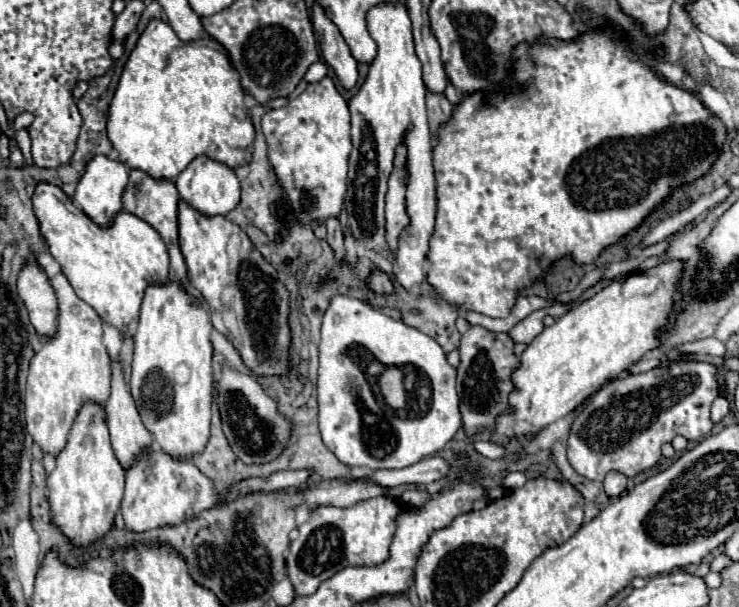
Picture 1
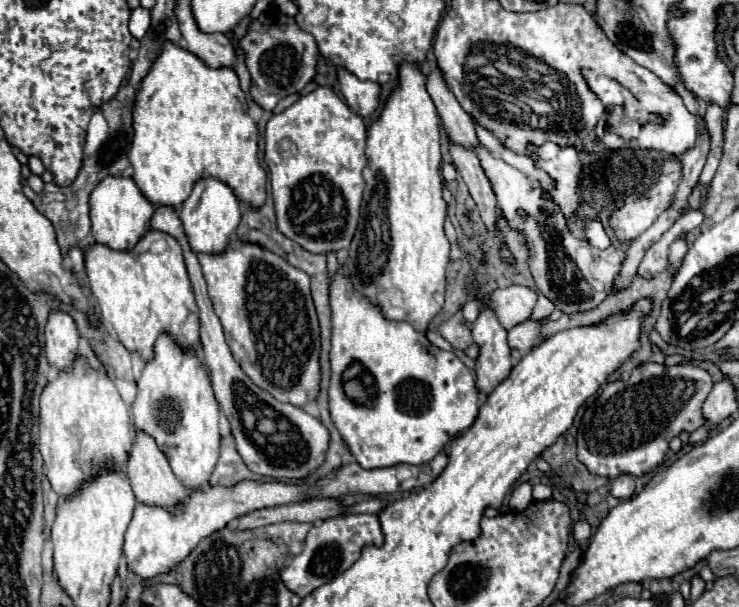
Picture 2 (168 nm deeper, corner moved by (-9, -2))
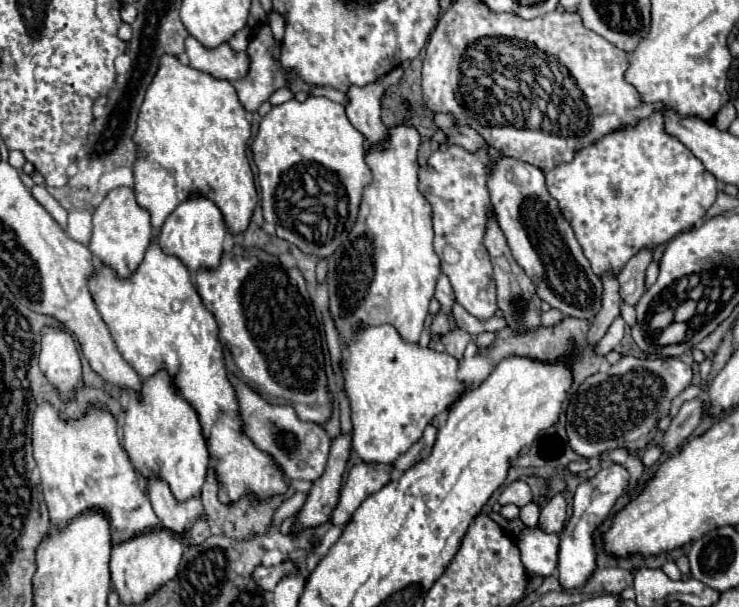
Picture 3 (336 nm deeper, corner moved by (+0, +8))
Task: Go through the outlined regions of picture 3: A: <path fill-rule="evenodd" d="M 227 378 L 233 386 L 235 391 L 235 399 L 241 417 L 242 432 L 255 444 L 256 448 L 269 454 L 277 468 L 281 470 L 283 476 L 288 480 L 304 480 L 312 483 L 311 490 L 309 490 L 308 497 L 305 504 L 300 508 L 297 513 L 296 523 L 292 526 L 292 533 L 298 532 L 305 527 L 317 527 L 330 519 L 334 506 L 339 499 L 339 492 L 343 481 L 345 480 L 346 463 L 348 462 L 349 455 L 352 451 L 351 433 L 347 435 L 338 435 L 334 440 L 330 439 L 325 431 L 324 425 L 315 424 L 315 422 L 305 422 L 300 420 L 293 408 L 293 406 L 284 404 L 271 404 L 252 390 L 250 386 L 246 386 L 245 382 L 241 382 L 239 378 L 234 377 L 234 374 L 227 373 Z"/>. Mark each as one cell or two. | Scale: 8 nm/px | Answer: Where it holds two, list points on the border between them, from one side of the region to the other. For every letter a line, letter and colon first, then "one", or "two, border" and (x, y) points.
A: two, border (332, 440), (325, 468), (312, 483)

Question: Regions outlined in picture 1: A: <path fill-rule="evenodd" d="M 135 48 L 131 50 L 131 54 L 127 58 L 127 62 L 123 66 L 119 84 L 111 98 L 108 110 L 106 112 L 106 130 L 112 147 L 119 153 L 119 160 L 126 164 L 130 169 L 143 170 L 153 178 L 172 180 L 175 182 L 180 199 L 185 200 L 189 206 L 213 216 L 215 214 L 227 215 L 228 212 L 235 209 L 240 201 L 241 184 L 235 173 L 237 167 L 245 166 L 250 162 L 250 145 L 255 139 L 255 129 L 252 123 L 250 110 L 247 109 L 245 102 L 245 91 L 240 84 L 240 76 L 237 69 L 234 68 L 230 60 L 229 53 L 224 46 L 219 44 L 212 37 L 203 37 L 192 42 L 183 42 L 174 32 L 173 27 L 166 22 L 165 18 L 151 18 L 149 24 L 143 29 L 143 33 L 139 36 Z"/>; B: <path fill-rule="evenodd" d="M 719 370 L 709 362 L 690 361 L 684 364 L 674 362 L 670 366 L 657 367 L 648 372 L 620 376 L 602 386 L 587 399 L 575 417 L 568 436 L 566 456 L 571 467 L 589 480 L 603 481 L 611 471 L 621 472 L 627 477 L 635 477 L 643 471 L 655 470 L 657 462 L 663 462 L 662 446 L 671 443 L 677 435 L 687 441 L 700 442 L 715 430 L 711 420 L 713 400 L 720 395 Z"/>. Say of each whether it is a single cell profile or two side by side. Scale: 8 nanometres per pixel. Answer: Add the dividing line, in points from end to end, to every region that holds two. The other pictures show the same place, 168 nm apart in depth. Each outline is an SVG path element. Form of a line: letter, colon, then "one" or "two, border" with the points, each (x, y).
A: two, border (235, 169), (222, 161), (212, 159), (208, 155), (200, 153), (173, 180)
B: one

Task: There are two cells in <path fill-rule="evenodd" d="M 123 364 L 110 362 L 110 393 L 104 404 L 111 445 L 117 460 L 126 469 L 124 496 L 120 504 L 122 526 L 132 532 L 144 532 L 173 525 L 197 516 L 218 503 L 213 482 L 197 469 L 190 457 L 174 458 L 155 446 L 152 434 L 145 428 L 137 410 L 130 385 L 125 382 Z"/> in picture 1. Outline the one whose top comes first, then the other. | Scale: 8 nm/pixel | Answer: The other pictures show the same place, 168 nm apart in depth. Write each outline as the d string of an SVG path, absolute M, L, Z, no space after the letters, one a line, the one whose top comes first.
M117 360L110 362L110 393L104 404L107 426L109 427L111 445L117 460L128 469L133 460L143 448L155 446L152 434L145 428L142 418L137 410L133 395L130 392L130 385L125 382L123 364Z
M157 446L143 448L126 469L124 496L120 504L122 526L132 532L144 532L173 525L197 516L218 503L213 482L197 469L190 457L174 458Z

